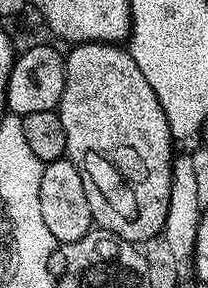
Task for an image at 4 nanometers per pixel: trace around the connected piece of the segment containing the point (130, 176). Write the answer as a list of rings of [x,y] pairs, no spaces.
[[[85,41],[72,44],[68,49],[71,50],[66,50],[65,53],[65,91],[59,100],[57,112],[61,119],[61,127],[65,127],[65,143],[67,144],[65,157],[82,170],[82,174],[86,178],[84,187],[85,194],[88,196],[92,222],[98,228],[109,231],[113,235],[132,243],[147,241],[150,237],[158,238],[163,232],[163,224],[167,222],[169,191],[171,190],[171,163],[173,160],[173,152],[171,153],[173,138],[170,125],[166,121],[165,111],[162,110],[161,103],[158,102],[153,88],[151,88],[148,80],[145,79],[126,48],[106,41]]]

